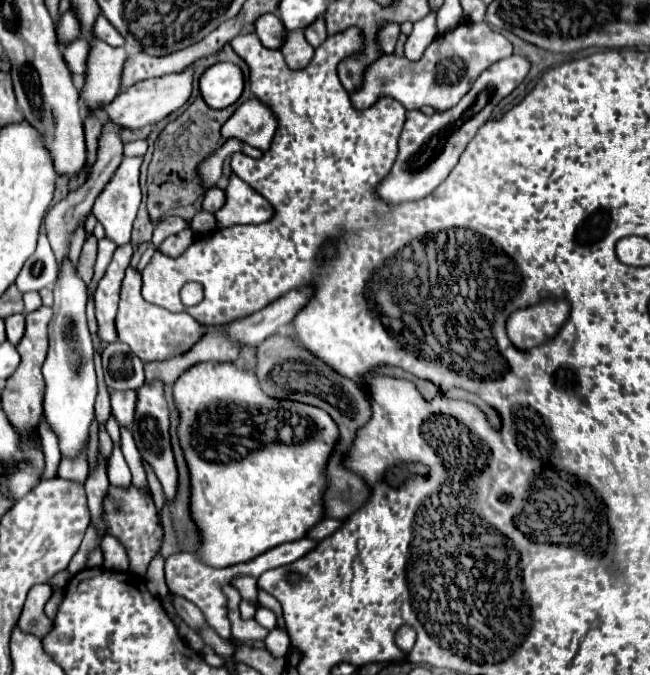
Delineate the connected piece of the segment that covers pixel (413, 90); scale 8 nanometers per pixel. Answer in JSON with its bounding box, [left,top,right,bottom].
[350,24,512,110]

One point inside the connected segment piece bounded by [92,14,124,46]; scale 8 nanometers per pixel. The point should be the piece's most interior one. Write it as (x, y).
(102, 30)

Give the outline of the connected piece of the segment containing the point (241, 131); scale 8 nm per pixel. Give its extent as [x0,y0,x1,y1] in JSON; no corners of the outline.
[222,98,276,152]

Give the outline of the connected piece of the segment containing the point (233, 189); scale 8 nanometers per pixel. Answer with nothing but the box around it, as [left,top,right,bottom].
[214,172,272,228]

